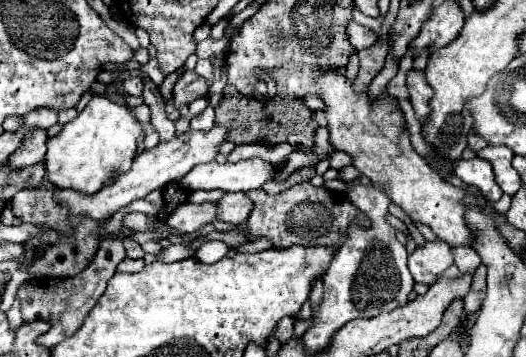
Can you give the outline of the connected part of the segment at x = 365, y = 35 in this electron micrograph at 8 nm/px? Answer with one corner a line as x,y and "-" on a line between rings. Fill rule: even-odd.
349,22
349,26
347,26
347,38
349,38
349,44
357,52
373,46
375,40
377,40
377,36
369,28
365,28
365,26
357,24
357,22

